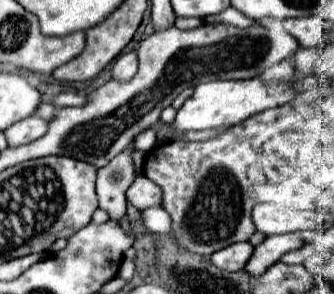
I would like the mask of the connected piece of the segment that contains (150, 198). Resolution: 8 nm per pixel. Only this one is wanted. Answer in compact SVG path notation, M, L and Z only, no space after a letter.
M143 174L135 178L135 182L127 190L127 200L133 204L137 210L147 210L147 208L159 208L163 206L161 200L161 188L147 180Z

